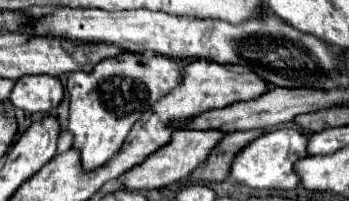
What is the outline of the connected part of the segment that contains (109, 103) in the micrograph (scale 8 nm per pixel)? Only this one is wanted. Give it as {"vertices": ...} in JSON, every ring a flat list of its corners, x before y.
{"vertices":[[120,53,118,57,102,59,92,73,70,73,68,77,68,93,70,93,70,117,68,129,74,135,72,149,80,153,84,173,90,173,102,167,124,143,132,125,150,109,160,97,168,95,174,87,182,83,182,65,170,57,154,55,154,53]]}

